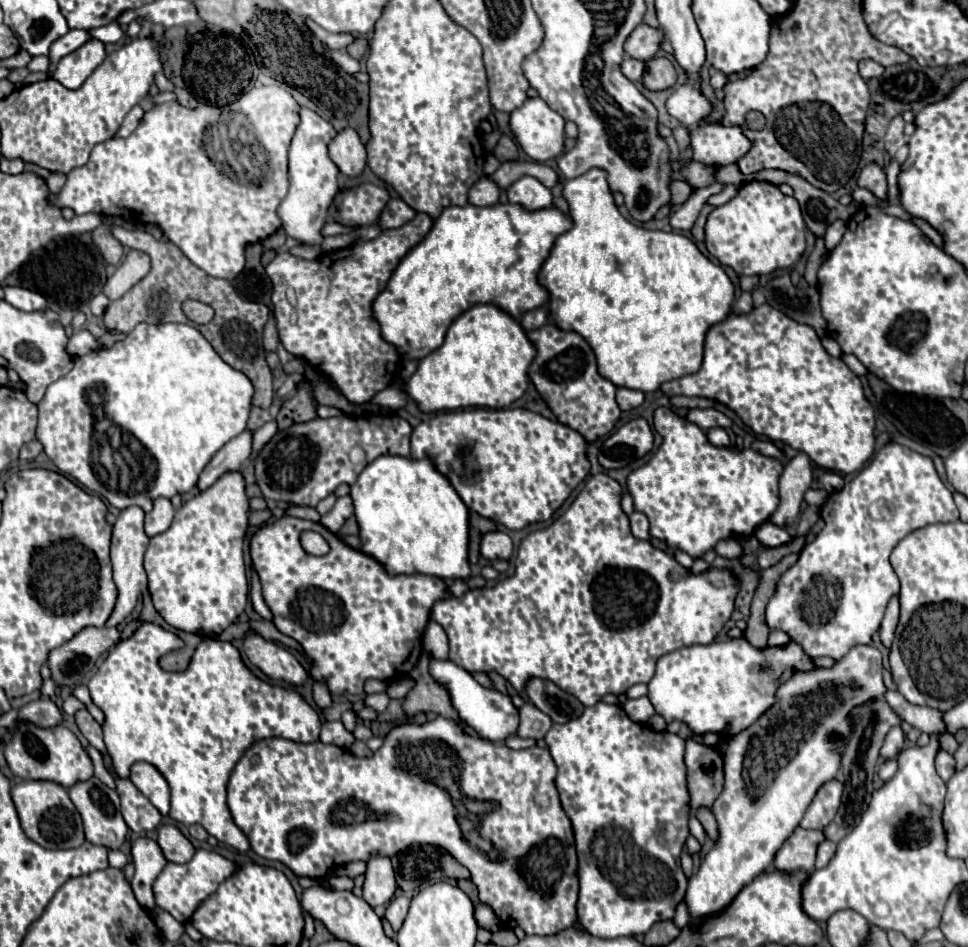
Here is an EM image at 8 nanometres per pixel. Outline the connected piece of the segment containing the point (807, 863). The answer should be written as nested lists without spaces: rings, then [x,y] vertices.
[[[796,828],[794,834],[782,844],[776,852],[774,868],[780,872],[798,872],[798,870],[814,870],[816,846],[824,840],[820,830],[804,830]]]

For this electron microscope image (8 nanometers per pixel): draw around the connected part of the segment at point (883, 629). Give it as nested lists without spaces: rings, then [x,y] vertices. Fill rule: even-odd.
[[[894,596],[888,602],[886,614],[884,614],[884,620],[882,620],[882,626],[880,626],[880,638],[882,638],[882,644],[886,648],[890,648],[890,644],[892,644],[896,624],[898,624],[898,596]]]

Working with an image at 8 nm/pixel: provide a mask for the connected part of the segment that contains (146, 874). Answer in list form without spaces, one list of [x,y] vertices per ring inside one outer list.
[[[138,838],[132,842],[132,860],[134,860],[134,878],[132,878],[132,890],[136,894],[136,900],[146,908],[154,910],[154,896],[152,896],[152,882],[166,866],[166,858],[156,844],[156,840],[150,838]]]

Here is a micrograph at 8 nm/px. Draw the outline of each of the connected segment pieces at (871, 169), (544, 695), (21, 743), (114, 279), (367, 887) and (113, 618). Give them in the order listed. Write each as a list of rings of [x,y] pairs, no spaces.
[[[870,162],[870,164],[864,166],[864,170],[860,172],[856,184],[866,188],[866,190],[870,190],[872,194],[888,194],[888,184],[886,184],[884,168],[878,166],[876,162]]]
[[[530,678],[524,688],[526,688],[530,702],[536,708],[540,708],[542,712],[546,712],[556,724],[574,720],[576,716],[580,716],[580,712],[584,712],[584,706],[580,700],[576,700],[572,694],[560,690],[550,680]]]
[[[18,720],[12,728],[12,738],[4,746],[4,756],[14,776],[26,780],[52,780],[62,784],[64,788],[70,788],[74,782],[86,780],[94,774],[88,752],[84,750],[76,734],[70,732],[66,726],[40,728],[32,722]]]
[[[130,250],[128,256],[124,258],[124,262],[116,268],[116,272],[108,278],[108,282],[104,284],[104,294],[110,300],[118,300],[120,296],[124,296],[124,292],[128,292],[138,280],[142,280],[150,270],[150,258],[140,252],[140,250]]]
[[[372,856],[364,874],[364,900],[374,908],[388,904],[396,892],[396,878],[392,870],[392,862],[388,856]]]
[[[130,506],[120,512],[114,528],[112,528],[112,548],[110,548],[110,560],[112,560],[112,572],[114,572],[114,584],[118,588],[118,600],[116,606],[106,620],[106,626],[118,626],[136,606],[140,592],[148,588],[148,578],[144,570],[144,552],[148,548],[148,536],[144,534],[144,512],[138,506]]]

